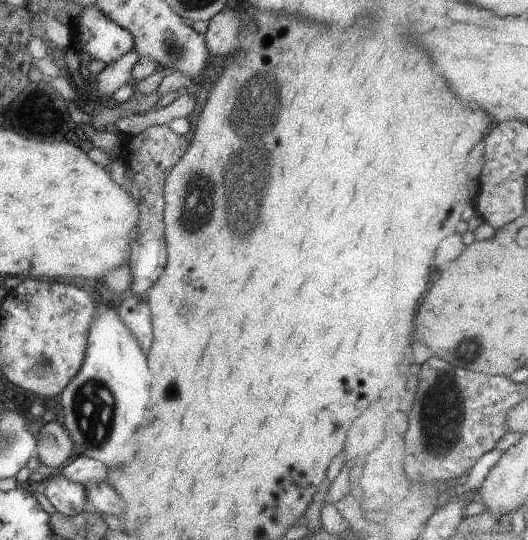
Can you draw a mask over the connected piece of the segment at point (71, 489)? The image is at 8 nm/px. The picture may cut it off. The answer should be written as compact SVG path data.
M55 475L42 491L54 507L55 512L64 516L74 516L81 512L86 501L86 488L79 482L72 482Z

